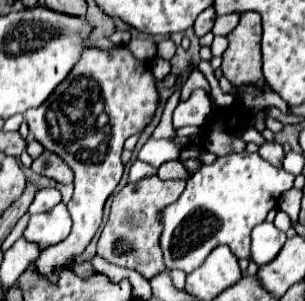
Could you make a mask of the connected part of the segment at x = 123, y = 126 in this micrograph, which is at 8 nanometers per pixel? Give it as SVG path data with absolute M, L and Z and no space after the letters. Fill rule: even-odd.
M115 46L113 50L87 48L71 70L71 76L67 76L39 108L25 112L29 132L35 140L39 140L45 150L63 158L75 172L75 192L67 204L73 220L71 234L61 244L43 250L35 260L39 272L49 280L55 280L59 268L73 268L77 256L89 246L101 224L103 204L123 176L123 142L153 120L157 104L159 92L151 64L137 60L127 46ZM93 122L99 122L99 132Z

